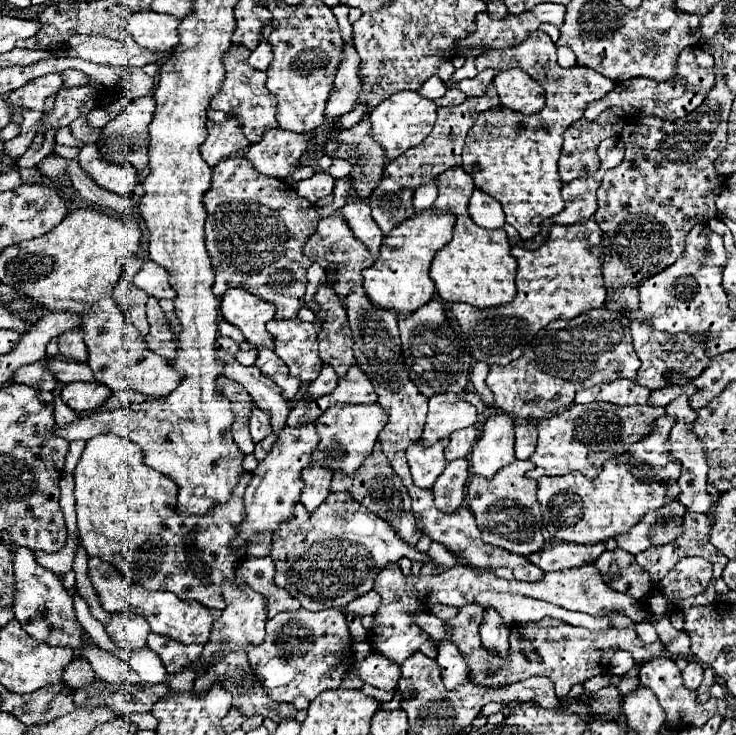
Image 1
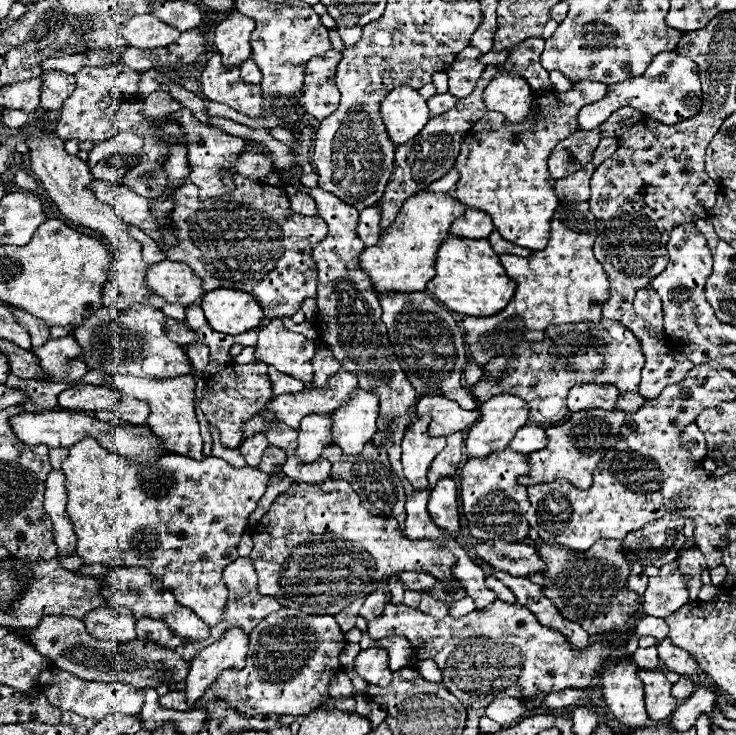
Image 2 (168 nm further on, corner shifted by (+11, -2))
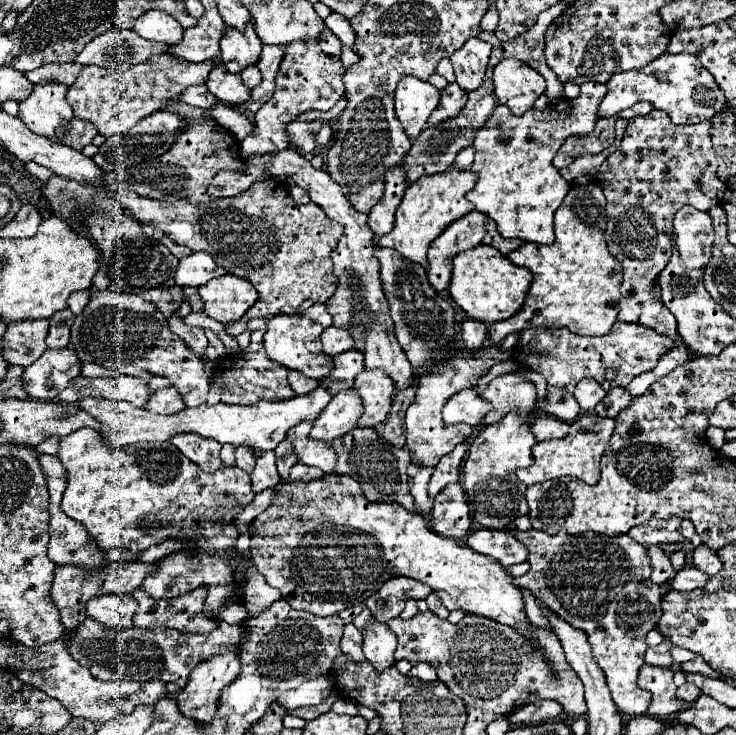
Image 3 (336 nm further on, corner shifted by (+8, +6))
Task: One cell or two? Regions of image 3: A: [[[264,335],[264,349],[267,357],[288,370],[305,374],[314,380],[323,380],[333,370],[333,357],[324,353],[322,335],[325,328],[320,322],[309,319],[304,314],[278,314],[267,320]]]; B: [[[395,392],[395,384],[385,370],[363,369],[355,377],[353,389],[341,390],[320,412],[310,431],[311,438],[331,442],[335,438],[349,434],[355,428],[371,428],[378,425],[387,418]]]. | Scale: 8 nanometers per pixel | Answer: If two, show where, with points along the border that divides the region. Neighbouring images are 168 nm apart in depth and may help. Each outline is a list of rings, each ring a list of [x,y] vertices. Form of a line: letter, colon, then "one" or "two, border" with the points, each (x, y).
A: one
B: two, border (353, 388), (361, 399), (363, 407), (358, 420), (358, 427)

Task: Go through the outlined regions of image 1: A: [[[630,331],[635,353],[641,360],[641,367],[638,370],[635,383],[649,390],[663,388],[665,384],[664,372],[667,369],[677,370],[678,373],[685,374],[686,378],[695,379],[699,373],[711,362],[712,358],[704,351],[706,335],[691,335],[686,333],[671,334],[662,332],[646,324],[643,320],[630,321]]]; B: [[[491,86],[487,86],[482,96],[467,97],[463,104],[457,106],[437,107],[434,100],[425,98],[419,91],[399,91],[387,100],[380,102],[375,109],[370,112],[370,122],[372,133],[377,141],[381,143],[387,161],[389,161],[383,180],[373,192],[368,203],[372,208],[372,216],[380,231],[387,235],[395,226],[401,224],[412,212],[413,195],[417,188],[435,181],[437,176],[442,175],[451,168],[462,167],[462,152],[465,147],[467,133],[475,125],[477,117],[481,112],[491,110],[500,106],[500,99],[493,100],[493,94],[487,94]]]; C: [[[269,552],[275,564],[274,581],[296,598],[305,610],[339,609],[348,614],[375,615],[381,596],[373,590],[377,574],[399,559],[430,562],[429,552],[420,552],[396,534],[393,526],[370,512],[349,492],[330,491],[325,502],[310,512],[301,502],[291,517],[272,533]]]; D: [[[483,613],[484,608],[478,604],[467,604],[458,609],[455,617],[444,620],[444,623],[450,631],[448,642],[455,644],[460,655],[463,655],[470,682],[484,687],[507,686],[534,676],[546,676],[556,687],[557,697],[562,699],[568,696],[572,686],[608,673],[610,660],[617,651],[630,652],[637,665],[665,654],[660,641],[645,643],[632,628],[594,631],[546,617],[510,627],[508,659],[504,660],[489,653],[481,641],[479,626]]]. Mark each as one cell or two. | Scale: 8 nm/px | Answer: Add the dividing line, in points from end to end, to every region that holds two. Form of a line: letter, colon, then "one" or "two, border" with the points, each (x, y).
A: one
B: two, border (438, 107), (434, 125), (426, 138), (421, 143), (406, 149), (389, 162)
C: two, border (372, 589), (363, 595), (355, 597), (341, 609)
D: one

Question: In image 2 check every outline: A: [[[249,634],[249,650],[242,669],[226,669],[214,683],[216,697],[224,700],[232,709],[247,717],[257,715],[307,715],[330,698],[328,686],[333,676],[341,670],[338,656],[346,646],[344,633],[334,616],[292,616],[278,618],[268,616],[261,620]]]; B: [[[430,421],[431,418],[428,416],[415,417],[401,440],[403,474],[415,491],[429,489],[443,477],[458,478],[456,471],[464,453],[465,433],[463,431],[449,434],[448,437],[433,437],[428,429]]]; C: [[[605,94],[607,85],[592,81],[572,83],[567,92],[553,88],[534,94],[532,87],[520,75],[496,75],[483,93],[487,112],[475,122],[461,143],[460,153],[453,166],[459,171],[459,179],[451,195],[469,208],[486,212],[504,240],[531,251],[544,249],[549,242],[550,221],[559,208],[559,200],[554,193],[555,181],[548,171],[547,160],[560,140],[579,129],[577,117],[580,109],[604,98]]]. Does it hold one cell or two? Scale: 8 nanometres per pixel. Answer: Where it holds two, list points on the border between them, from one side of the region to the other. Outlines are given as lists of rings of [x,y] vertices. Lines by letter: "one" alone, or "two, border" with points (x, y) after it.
A: one
B: two, border (445, 437), (445, 445), (433, 458), (426, 472), (426, 479), (430, 487)
C: two, border (534, 94), (530, 109), (521, 121), (513, 122), (502, 113), (490, 109), (487, 110)

